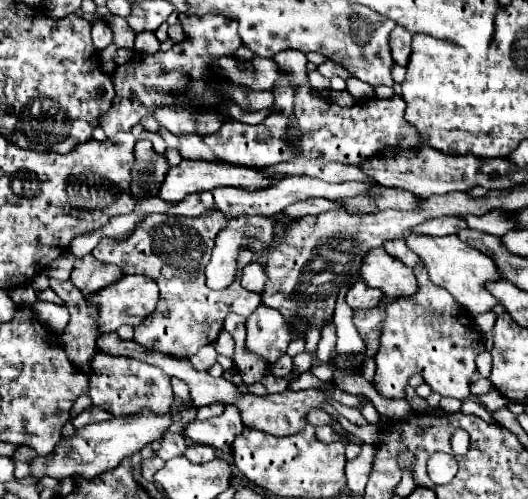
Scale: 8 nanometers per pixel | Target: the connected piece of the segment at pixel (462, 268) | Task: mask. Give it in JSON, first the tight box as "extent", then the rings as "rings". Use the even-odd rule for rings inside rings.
{"extent":[406,233,500,313],"rings":[[[410,233],[406,245],[424,261],[424,267],[430,275],[430,281],[438,287],[444,287],[452,293],[452,297],[466,307],[470,313],[486,313],[496,305],[496,299],[484,289],[484,283],[490,279],[500,279],[500,271],[492,259],[484,257],[478,249],[464,245],[458,235],[444,235],[444,237],[428,237]]]}

